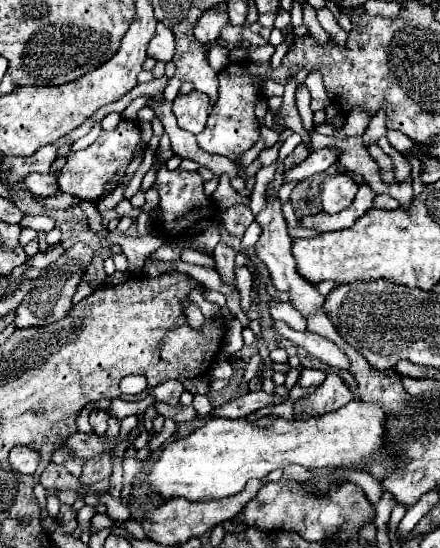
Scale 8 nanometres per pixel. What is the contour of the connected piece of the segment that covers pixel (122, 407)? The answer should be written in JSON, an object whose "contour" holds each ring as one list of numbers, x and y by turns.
{"contour":[[151,395,138,402,126,402,118,398,112,399,111,401,111,406,107,410,108,414,118,419,136,414,137,412,145,412,148,407,155,403,155,399]]}

